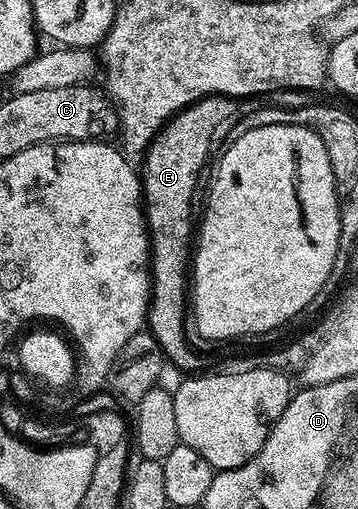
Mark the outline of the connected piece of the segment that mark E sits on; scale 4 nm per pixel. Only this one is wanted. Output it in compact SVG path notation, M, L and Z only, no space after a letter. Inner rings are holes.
M215 94L186 106L160 128L145 151L147 159L141 166L141 201L149 235L149 273L151 301L147 304L146 329L157 340L164 359L183 372L203 372L207 362L189 341L189 259L193 254L191 201L195 198L195 174L203 170L215 137L232 120L257 108L251 100L226 98Z

